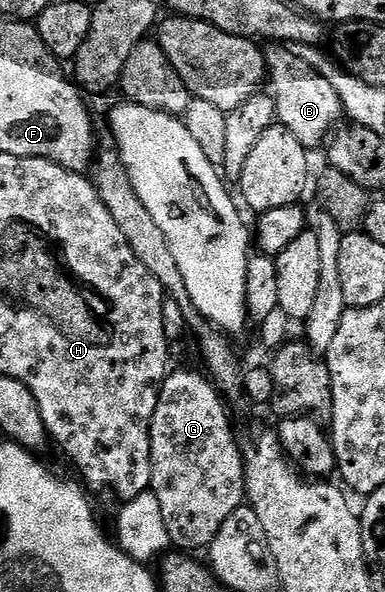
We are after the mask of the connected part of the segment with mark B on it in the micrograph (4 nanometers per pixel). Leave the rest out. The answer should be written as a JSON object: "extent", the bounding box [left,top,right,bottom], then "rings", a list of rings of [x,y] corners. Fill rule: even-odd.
{"extent":[265,45,343,149],"rings":[[[270,45],[265,48],[268,91],[274,96],[276,119],[281,126],[290,130],[292,137],[308,149],[321,148],[328,136],[339,126],[343,118],[342,102],[336,97],[336,89],[328,85],[324,76],[300,61],[286,45]]]}

